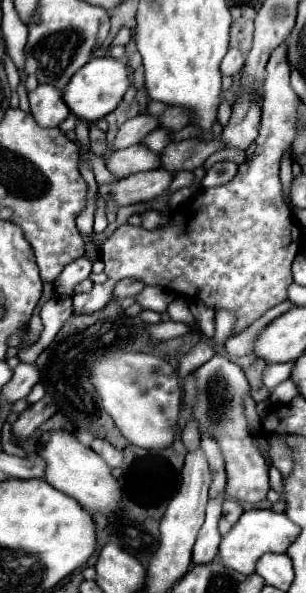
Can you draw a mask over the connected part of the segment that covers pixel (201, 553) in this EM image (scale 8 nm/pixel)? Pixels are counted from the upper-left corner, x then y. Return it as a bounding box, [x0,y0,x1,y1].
[193,495,223,565]

